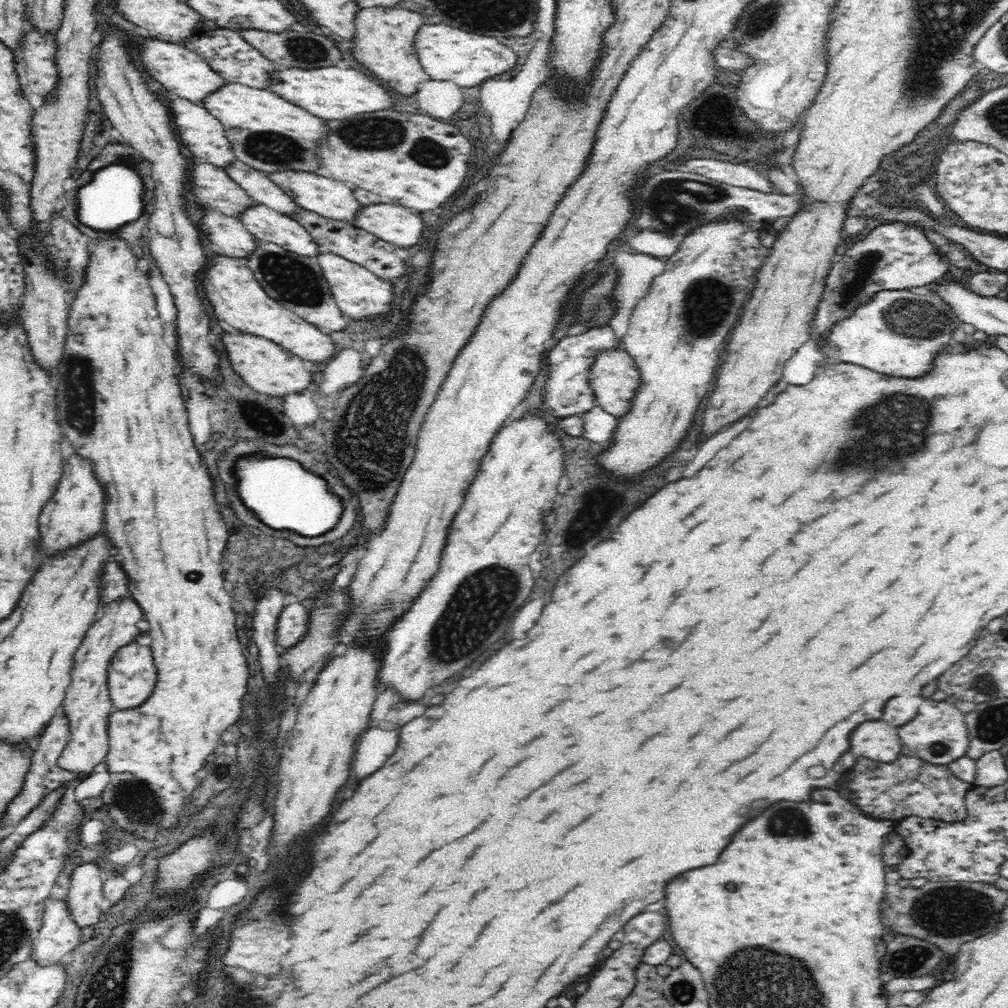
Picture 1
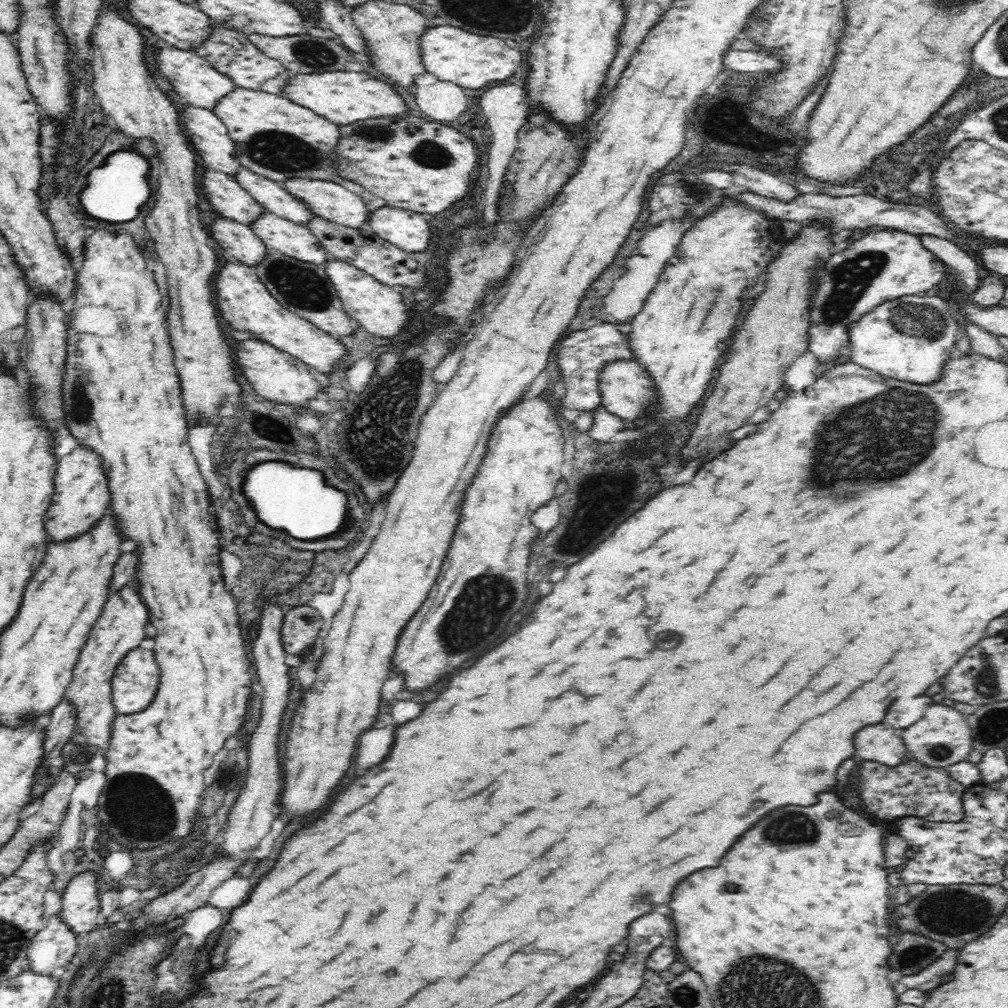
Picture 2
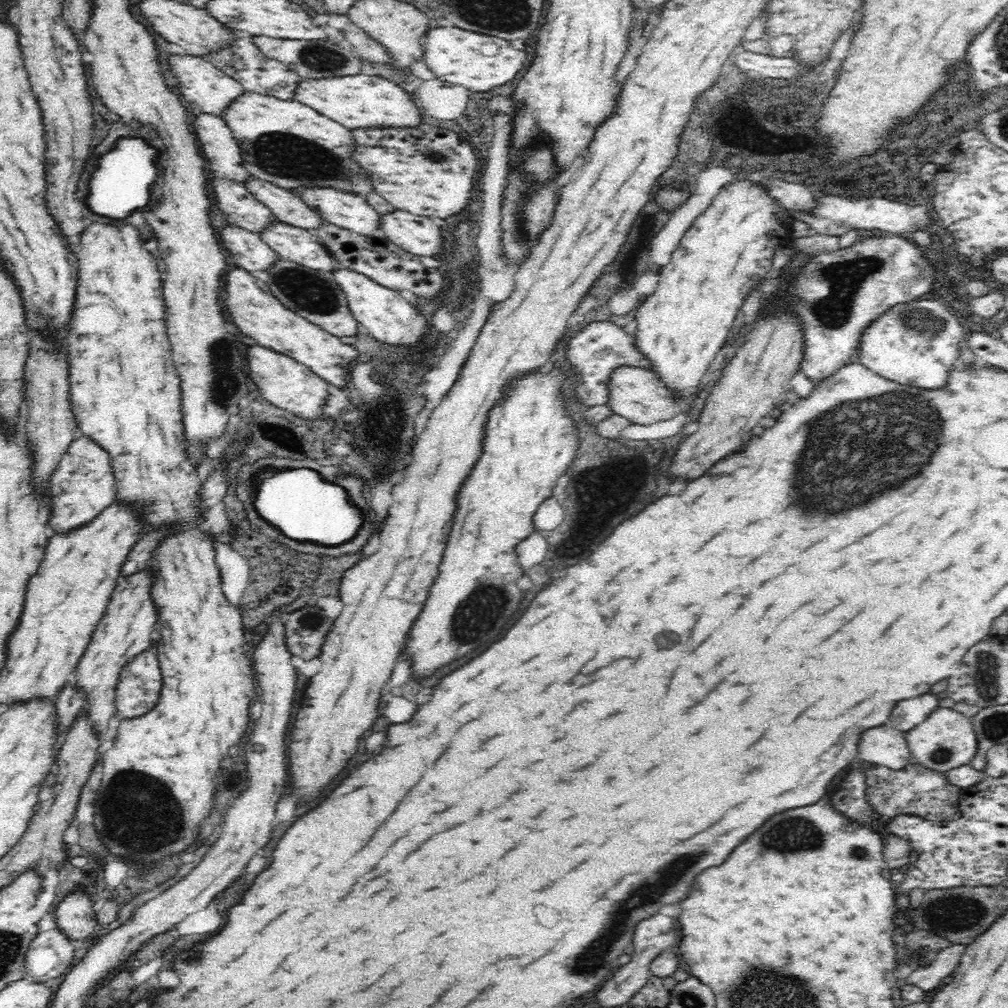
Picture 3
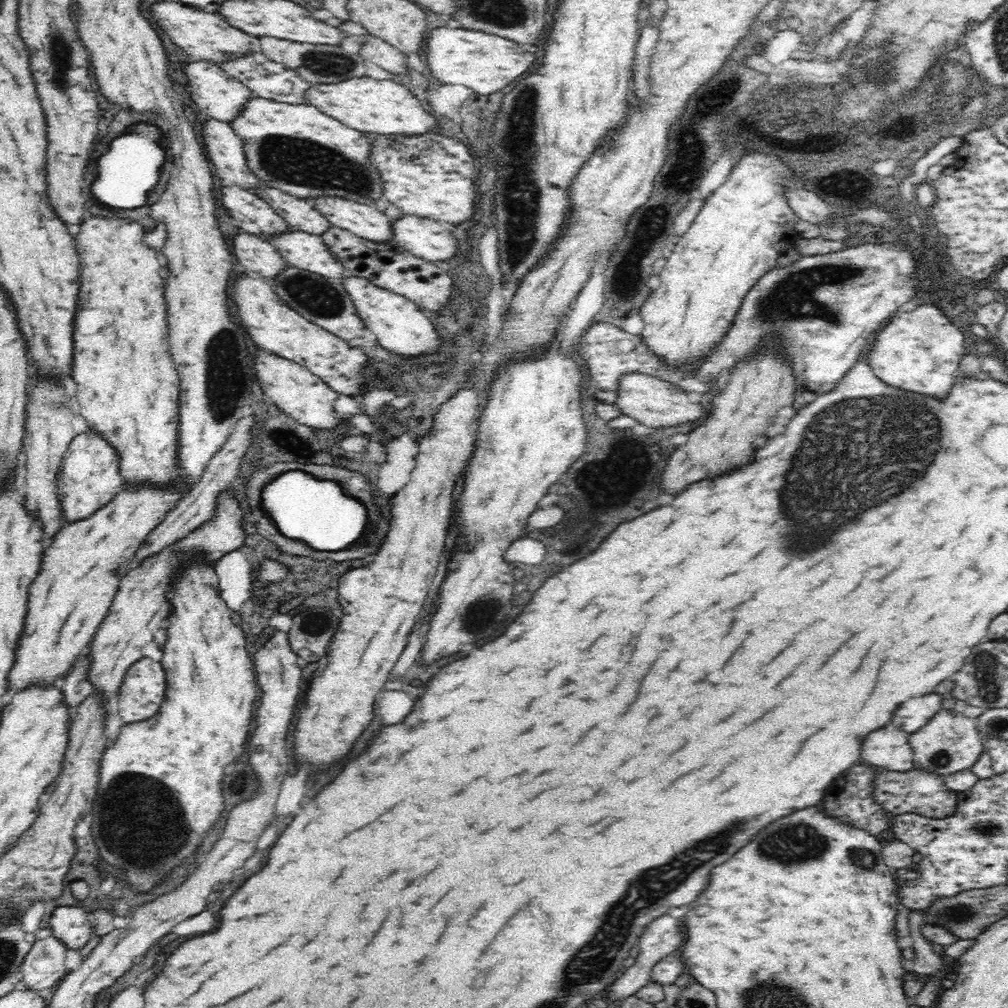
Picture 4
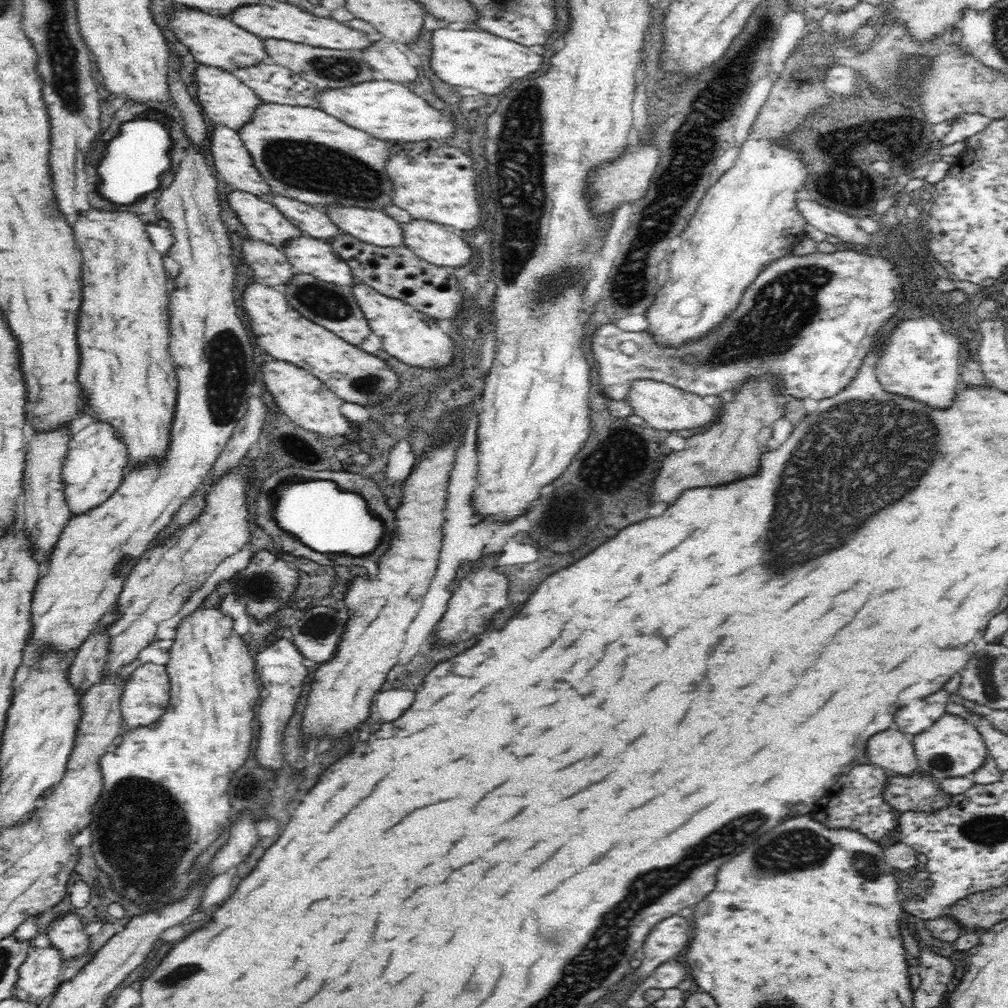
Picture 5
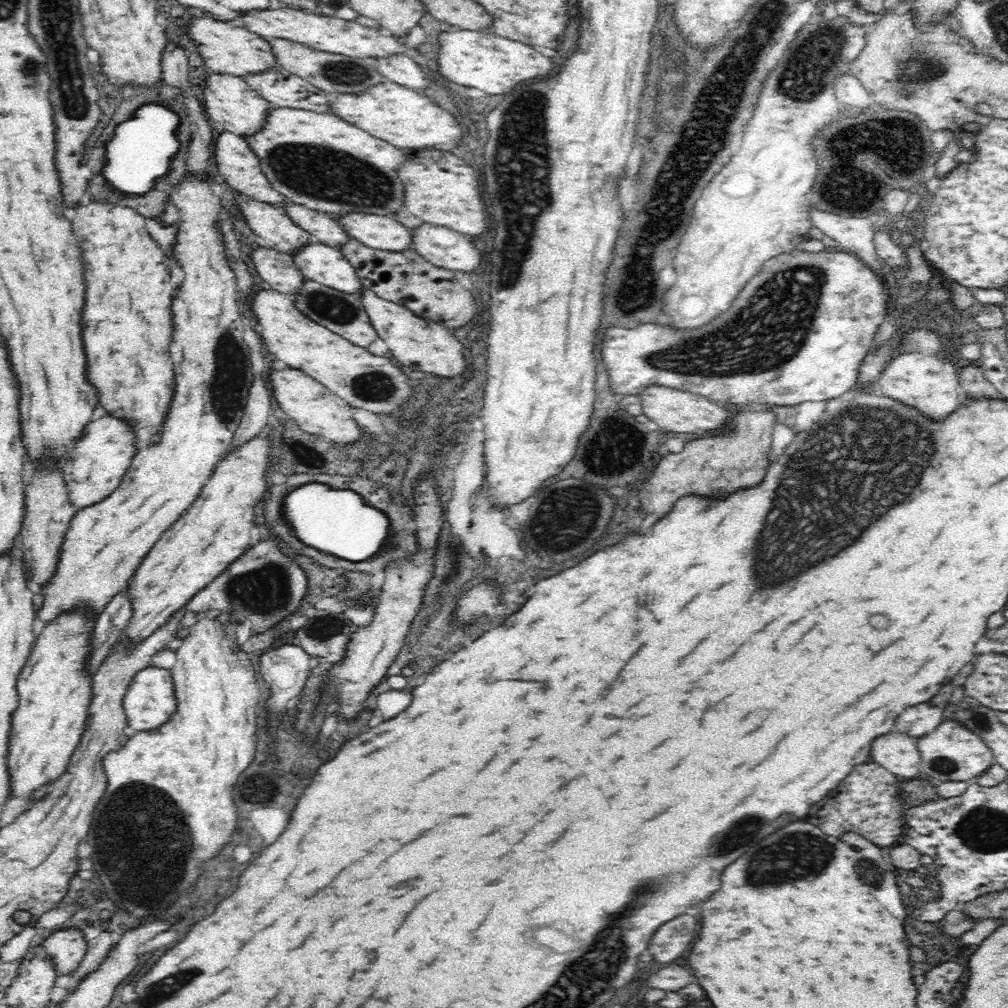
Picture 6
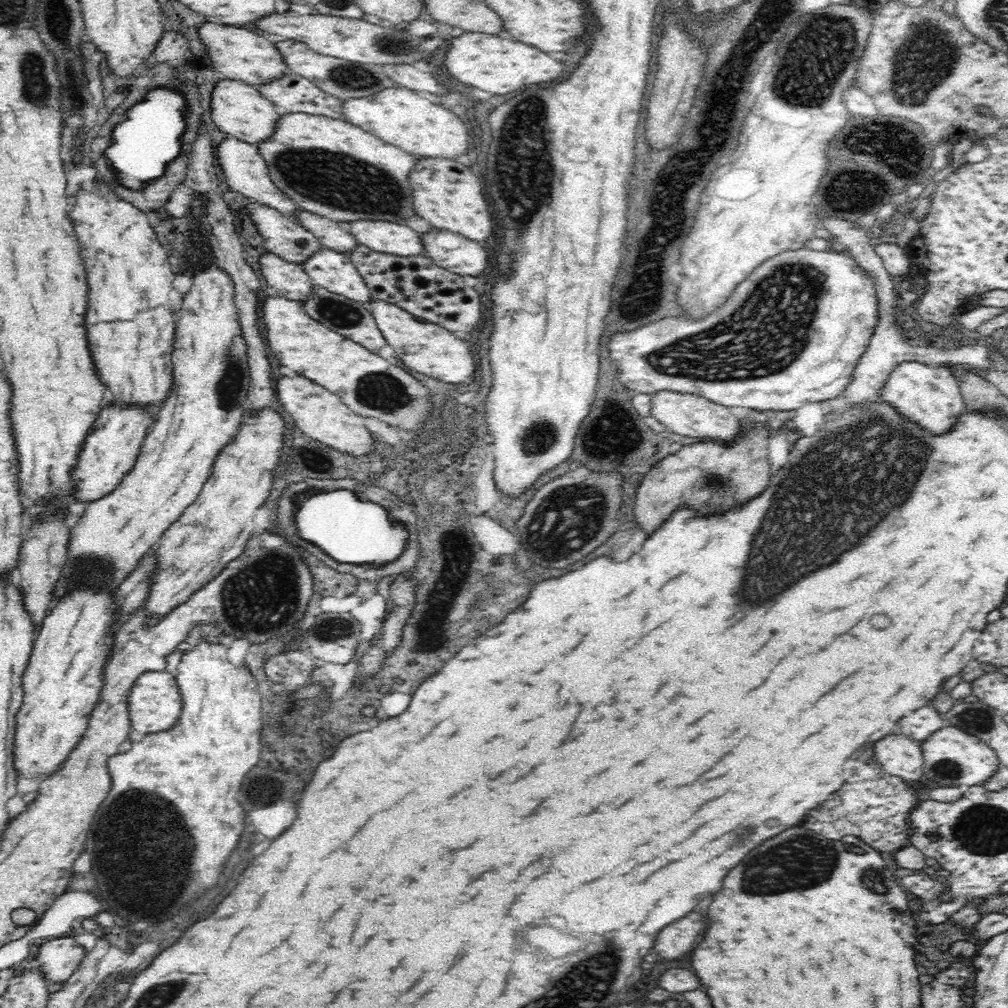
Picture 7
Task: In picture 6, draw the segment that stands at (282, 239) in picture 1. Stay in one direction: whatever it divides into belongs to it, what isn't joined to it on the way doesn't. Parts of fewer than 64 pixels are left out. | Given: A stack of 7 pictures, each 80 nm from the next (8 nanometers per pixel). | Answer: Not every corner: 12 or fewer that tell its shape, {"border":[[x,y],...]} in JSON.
{"border":[[312,242],[294,260],[308,281],[366,290],[339,248]]}

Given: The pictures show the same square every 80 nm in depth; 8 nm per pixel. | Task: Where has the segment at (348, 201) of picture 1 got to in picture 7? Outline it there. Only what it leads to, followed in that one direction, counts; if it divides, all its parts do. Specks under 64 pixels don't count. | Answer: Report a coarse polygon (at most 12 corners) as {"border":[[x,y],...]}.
{"border":[[406,224],[347,225],[360,245],[404,259],[427,257]]}

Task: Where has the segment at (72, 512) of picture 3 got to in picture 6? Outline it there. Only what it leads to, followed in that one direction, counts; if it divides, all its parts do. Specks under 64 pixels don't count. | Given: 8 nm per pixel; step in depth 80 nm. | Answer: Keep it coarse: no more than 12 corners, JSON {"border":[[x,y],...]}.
{"border":[[106,414],[62,468],[76,510],[119,487],[137,420]]}

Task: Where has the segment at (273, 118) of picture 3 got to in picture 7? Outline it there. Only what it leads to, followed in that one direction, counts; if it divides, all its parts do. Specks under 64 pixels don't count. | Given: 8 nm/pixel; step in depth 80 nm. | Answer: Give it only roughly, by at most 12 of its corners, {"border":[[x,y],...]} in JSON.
{"border":[[283,111],[257,146],[301,210],[416,216],[418,158],[355,124]]}

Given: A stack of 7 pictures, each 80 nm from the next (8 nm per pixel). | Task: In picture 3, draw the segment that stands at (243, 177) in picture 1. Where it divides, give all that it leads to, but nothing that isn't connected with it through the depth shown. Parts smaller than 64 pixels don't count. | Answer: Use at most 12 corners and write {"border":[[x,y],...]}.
{"border":[[253,177],[244,186],[278,221],[316,231],[326,221],[297,194]]}

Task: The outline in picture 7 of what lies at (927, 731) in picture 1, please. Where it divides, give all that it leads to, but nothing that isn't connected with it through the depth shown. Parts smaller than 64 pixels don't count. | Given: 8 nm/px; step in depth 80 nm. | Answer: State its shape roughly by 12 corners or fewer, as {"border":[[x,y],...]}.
{"border":[[952,726],[921,744],[938,787],[988,783],[1003,766],[988,744]]}

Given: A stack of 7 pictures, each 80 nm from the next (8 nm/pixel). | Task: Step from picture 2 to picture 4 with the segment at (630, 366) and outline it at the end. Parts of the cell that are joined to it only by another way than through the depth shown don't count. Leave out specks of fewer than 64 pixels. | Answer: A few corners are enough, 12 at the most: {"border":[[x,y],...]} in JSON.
{"border":[[653,376],[620,380],[616,405],[648,428],[703,422],[708,410]]}

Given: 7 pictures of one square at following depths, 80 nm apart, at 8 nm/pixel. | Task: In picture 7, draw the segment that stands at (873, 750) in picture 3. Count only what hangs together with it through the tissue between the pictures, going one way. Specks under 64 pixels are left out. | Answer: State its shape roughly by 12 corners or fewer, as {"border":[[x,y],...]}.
{"border":[[900,734],[876,744],[881,768],[904,781],[923,776],[922,744]]}

